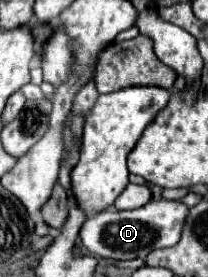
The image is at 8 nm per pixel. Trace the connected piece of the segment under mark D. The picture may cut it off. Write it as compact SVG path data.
M157 200L149 202L137 210L115 210L107 208L103 212L97 212L85 220L81 226L81 242L83 246L97 258L107 260L133 260L133 258L145 258L149 252L159 248L169 248L179 242L181 226L187 218L189 208L181 202L171 200Z

